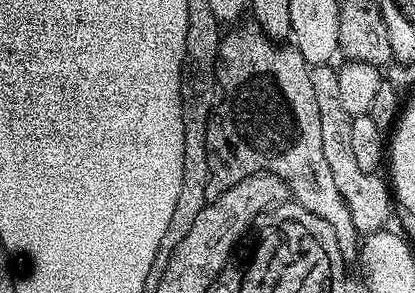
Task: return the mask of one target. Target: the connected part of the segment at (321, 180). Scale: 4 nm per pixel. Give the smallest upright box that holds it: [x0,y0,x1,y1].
[206,20,361,263]

